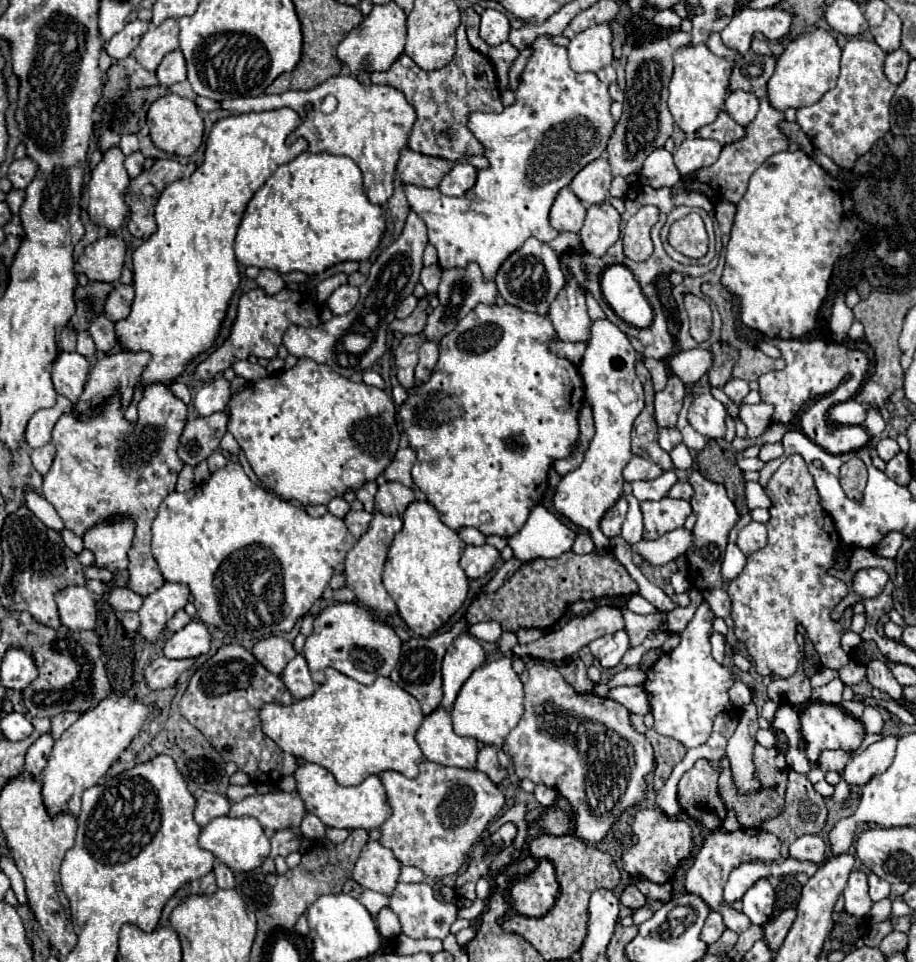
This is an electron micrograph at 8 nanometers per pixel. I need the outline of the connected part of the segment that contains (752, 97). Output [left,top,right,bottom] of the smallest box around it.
[726,91,758,127]

